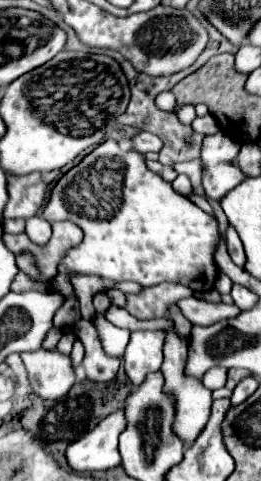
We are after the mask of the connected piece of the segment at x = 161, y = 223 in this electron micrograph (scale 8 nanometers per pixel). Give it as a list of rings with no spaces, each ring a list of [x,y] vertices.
[[[105,140],[93,152],[89,152],[77,166],[65,172],[55,188],[51,190],[51,200],[47,202],[43,214],[45,220],[69,220],[83,228],[83,242],[69,248],[59,262],[59,294],[65,298],[75,298],[75,288],[71,284],[73,274],[99,276],[113,282],[139,282],[141,286],[155,286],[163,282],[183,284],[195,294],[213,290],[219,276],[215,266],[215,246],[219,242],[219,224],[213,214],[203,212],[189,198],[177,194],[171,182],[161,180],[145,164],[145,156],[139,152],[125,152],[115,140]]]

